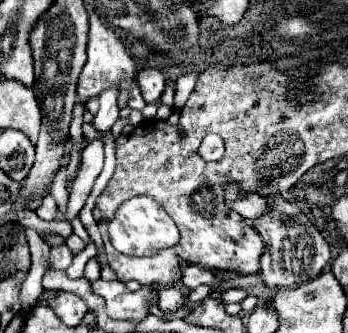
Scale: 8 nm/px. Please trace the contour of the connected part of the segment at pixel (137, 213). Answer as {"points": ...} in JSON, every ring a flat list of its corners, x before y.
{"points":[[138,196,138,198,126,200,118,208,114,218,110,220,108,232,110,232,112,246,118,252,130,254,130,256,150,256,160,248,174,246,178,242,178,238,180,238,174,220,164,212,164,208,156,200,152,200,148,196]]}

